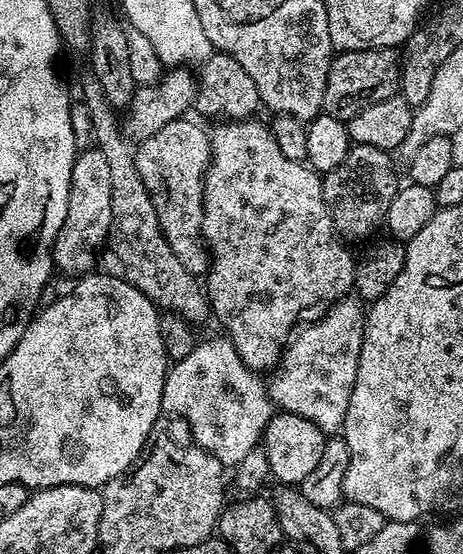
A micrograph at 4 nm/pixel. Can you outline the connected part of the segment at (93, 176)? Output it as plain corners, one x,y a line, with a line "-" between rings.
99,149
81,150
72,167
70,197
66,209
66,221
52,246
52,266
64,275
83,277
93,270
96,250
105,246
112,206
110,205
110,165

